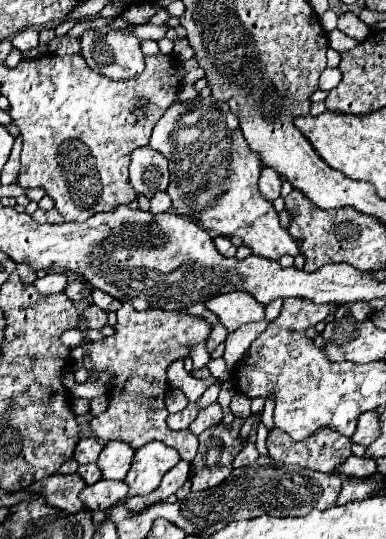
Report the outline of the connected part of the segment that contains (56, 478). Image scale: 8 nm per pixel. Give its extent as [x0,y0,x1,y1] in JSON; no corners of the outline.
[32,473,84,513]

